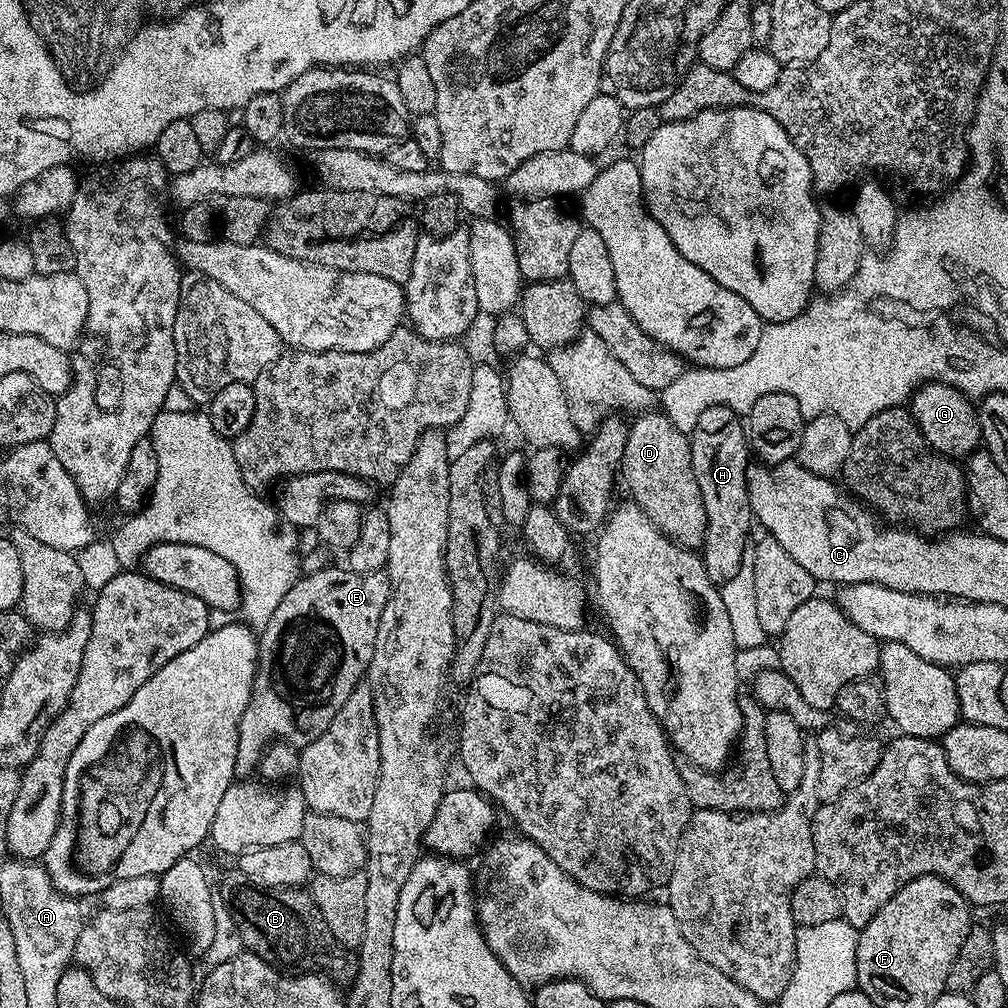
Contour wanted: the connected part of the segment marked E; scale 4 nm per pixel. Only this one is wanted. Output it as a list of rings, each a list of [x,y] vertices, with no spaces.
[[[329,566],[317,573],[301,575],[294,586],[290,586],[290,590],[286,590],[286,598],[282,598],[282,602],[278,602],[278,610],[274,610],[274,614],[270,614],[270,618],[263,621],[261,631],[258,636],[260,646],[260,659],[256,662],[256,677],[254,678],[254,686],[250,694],[250,702],[246,702],[246,710],[242,714],[242,722],[238,726],[238,754],[236,755],[236,774],[240,778],[248,778],[251,772],[257,771],[260,762],[260,753],[268,749],[269,744],[283,742],[292,744],[297,750],[305,748],[310,742],[314,742],[314,738],[322,738],[322,734],[326,734],[326,730],[330,726],[330,722],[334,718],[334,714],[344,705],[346,698],[350,698],[350,694],[365,679],[370,662],[374,658],[374,642],[378,638],[378,622],[382,622],[382,610],[386,610],[386,602],[392,593],[392,583],[388,581],[387,571],[367,572],[366,574],[358,574],[347,566]]]

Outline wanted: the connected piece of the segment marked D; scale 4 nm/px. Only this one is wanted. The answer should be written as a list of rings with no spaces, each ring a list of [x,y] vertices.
[[[649,410],[639,413],[628,425],[626,450],[618,465],[622,484],[628,487],[631,503],[637,504],[646,514],[649,522],[675,544],[693,550],[699,549],[706,534],[706,505],[702,502],[702,490],[698,490],[698,478],[692,469],[692,446],[689,433],[678,430],[674,422],[663,411]]]

